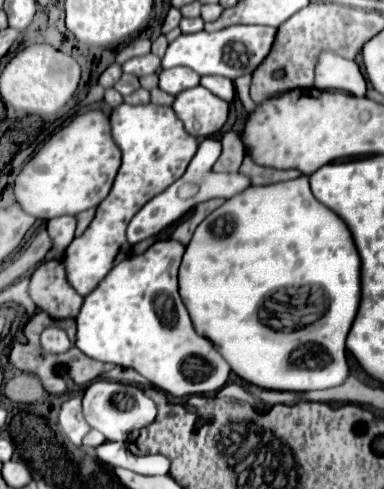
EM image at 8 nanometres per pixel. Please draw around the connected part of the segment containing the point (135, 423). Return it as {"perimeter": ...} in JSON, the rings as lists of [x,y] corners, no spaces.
{"perimeter":[[[96,380],[92,382],[82,398],[82,406],[84,406],[84,418],[86,422],[100,430],[106,440],[118,440],[124,442],[126,436],[132,430],[140,430],[150,426],[156,416],[158,416],[158,406],[156,402],[144,394],[142,388],[132,386],[132,384],[122,384],[122,382],[114,382],[114,380]]]}

